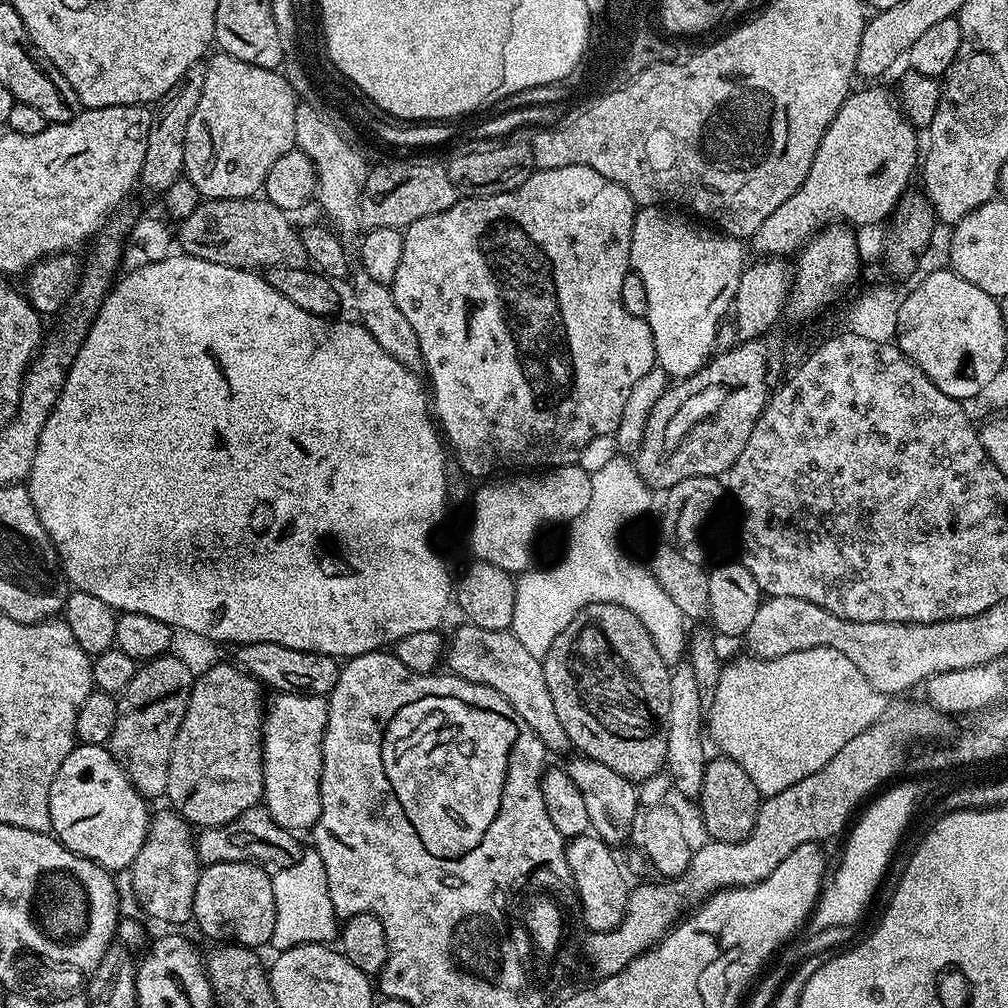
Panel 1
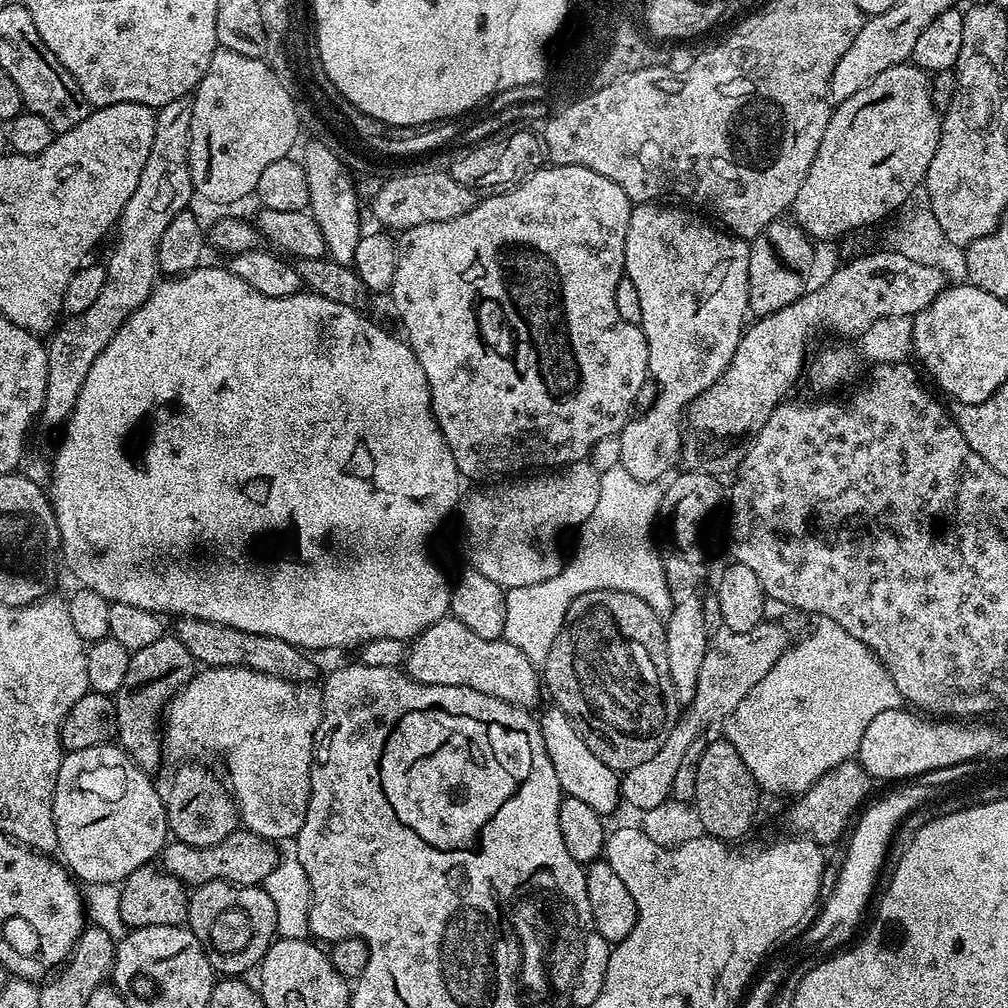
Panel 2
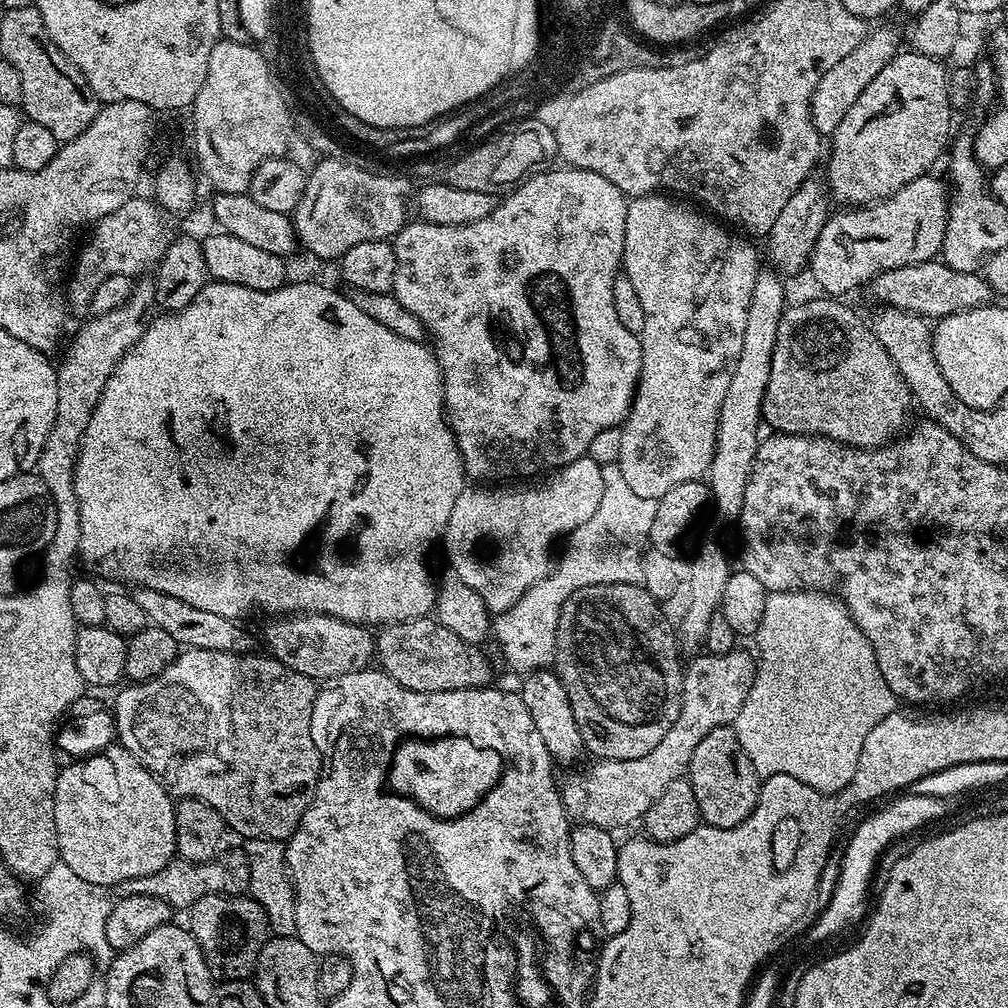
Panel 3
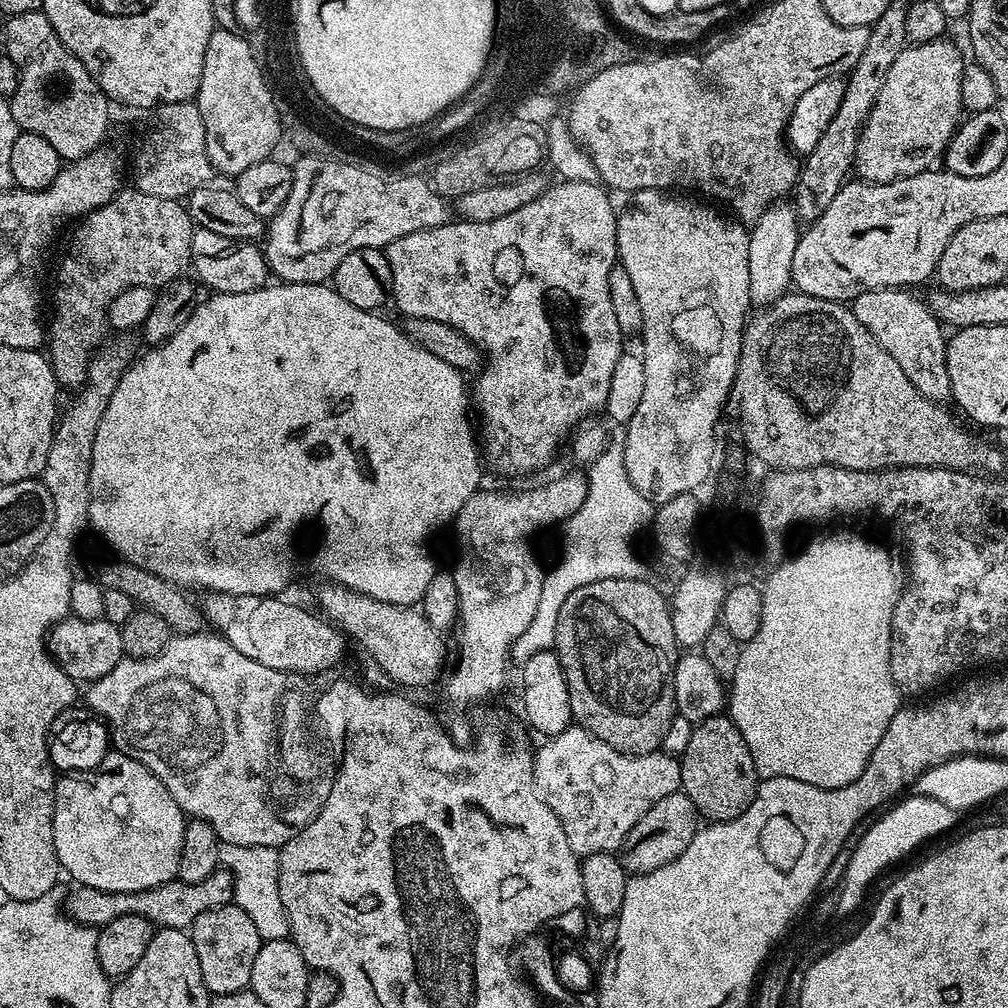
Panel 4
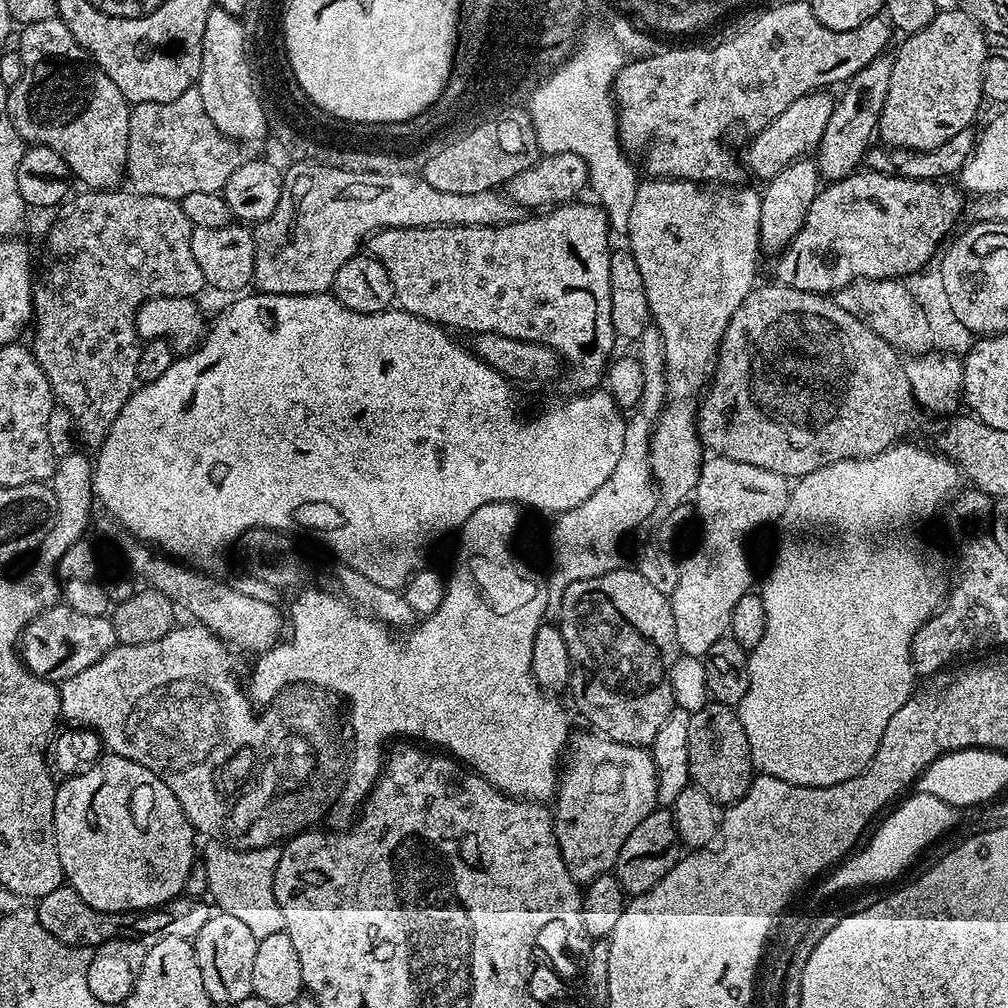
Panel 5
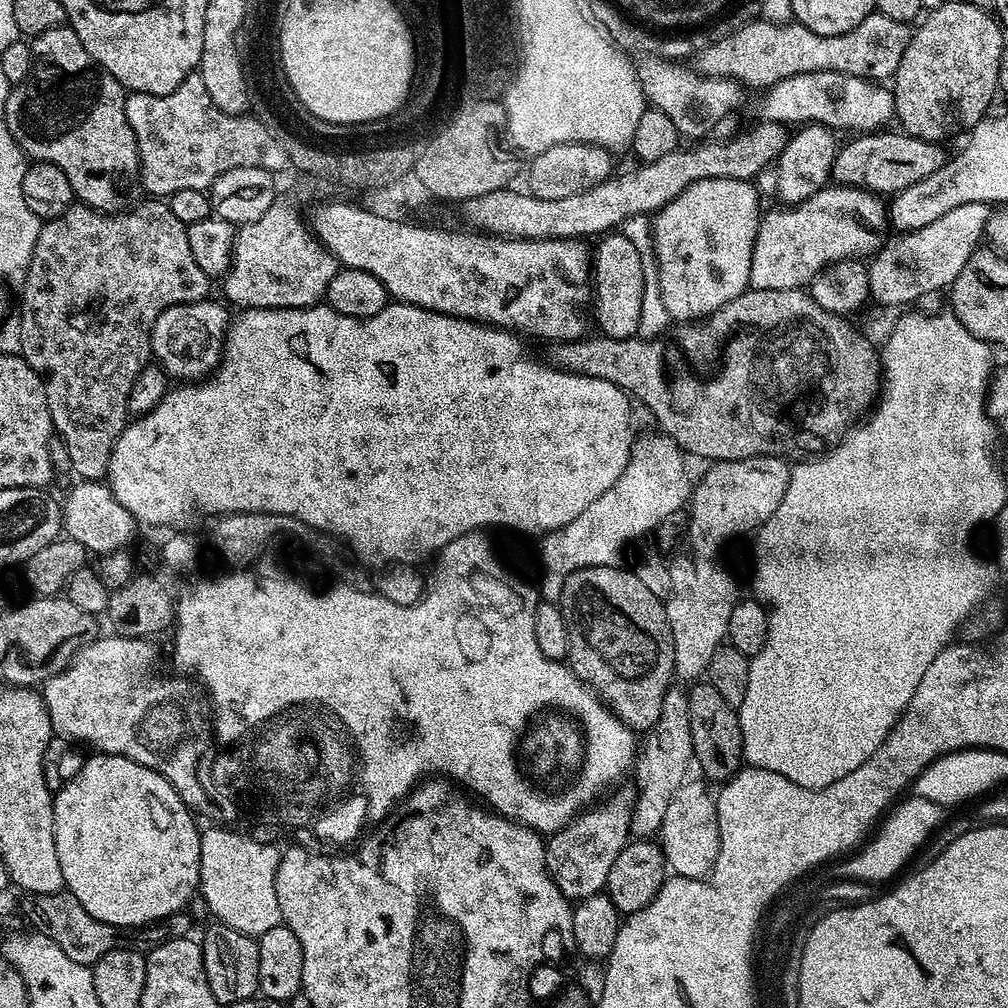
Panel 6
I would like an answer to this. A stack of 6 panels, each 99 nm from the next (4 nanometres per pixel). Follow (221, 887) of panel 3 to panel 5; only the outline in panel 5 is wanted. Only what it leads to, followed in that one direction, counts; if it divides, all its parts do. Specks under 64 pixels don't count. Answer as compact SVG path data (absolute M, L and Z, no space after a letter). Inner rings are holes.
M62 886L58 890L50 890L50 894L41 896L39 900L35 901L34 909L39 922L46 928L46 931L58 938L58 941L68 944L70 947L88 949L93 949L97 944L111 940L140 940L143 938L145 941L151 942L159 940L162 936L186 938L193 941L196 939L198 930L202 930L202 926L206 926L206 922L210 922L214 911L213 905L207 899L193 898L181 894L174 897L170 902L159 904L156 908L147 908L144 912L103 912L102 910L94 910L94 906L82 902L80 895L67 886Z

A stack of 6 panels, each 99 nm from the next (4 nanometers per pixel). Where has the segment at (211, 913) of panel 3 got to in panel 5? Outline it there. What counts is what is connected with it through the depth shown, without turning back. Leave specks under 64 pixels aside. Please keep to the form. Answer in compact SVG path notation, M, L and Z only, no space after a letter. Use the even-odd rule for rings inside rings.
M219 910L213 911L210 922L198 930L196 939L192 941L192 949L198 958L202 986L206 986L206 994L213 1005L226 1006L253 995L254 954L258 954L259 945L255 934L241 920Z

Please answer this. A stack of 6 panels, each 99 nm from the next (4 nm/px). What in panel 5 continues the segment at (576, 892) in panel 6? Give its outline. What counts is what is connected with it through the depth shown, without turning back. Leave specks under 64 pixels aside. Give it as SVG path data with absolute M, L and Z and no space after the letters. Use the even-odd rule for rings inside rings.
M587 731L569 739L554 797L554 827L562 862L581 886L613 871L627 836L658 808L658 778L651 751L617 746L607 736Z

